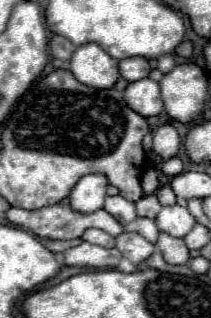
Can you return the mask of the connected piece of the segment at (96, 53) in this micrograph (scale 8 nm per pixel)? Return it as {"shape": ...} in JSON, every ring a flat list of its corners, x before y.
{"shape":[[88,43,80,45,70,61,72,75,94,89,110,89,118,75,118,61,110,57,100,45]]}

